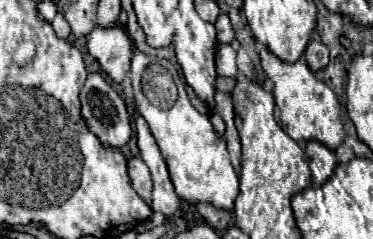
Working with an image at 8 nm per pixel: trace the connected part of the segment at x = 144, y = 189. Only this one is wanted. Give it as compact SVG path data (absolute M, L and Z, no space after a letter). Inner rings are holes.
M131 158L129 160L129 178L131 178L131 184L135 188L135 192L145 200L149 202L151 200L151 174L149 174L149 168L147 164L143 162L143 158Z

